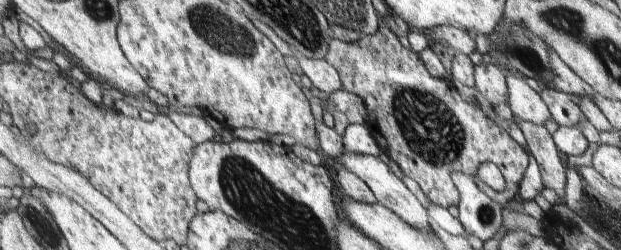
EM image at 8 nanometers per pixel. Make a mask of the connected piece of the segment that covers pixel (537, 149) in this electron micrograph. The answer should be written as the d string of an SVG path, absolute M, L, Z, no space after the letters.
M526 121L526 124L522 124L520 128L528 138L532 154L536 156L543 186L554 190L558 202L567 205L567 166L564 166L560 158L560 151L554 142L553 135L546 130L544 125L530 123L532 122Z

